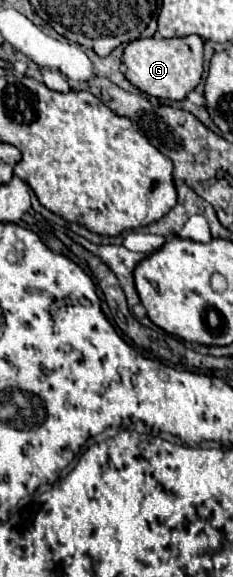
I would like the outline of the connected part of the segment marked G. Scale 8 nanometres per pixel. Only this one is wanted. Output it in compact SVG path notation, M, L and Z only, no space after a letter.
M139 38L127 44L123 60L127 64L127 80L141 92L161 100L185 100L203 76L203 38Z

